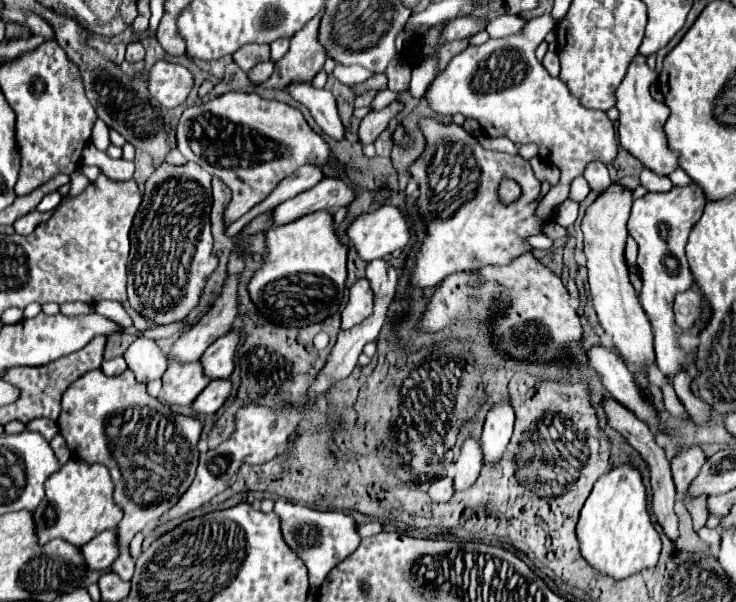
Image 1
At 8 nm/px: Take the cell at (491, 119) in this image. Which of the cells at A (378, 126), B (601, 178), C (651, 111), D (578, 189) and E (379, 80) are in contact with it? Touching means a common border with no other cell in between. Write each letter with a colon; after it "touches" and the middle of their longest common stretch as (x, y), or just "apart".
A: apart
B: touches (594, 161)
C: touches (617, 139)
D: touches (570, 184)
E: apart

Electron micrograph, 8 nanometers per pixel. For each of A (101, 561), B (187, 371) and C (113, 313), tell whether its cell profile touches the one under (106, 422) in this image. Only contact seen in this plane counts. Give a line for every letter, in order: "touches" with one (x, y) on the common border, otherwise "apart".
A: touches (118, 549)
B: touches (163, 402)
C: apart

